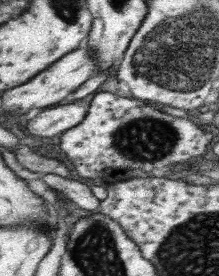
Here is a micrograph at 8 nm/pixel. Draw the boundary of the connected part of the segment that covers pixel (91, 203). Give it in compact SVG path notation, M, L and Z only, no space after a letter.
M44 173L42 175L44 183L54 189L56 193L60 193L62 197L66 197L68 201L76 203L78 207L82 209L88 209L88 211L96 211L100 201L90 193L90 187L88 183L82 183L82 181L72 181L72 179L62 179L58 175L52 175L52 173Z

